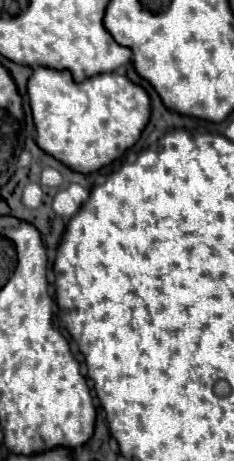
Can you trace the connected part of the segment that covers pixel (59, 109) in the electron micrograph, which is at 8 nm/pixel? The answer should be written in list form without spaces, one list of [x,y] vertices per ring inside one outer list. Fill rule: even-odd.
[[[35,68],[29,82],[27,82],[27,94],[29,94],[29,106],[33,114],[33,124],[37,130],[35,142],[37,146],[51,154],[55,160],[63,162],[75,172],[89,174],[99,170],[101,166],[107,166],[109,162],[123,156],[125,150],[129,150],[141,136],[147,120],[149,120],[149,96],[147,92],[133,84],[127,76],[119,74],[97,74],[81,84],[73,82],[69,72],[59,72],[51,68]]]

